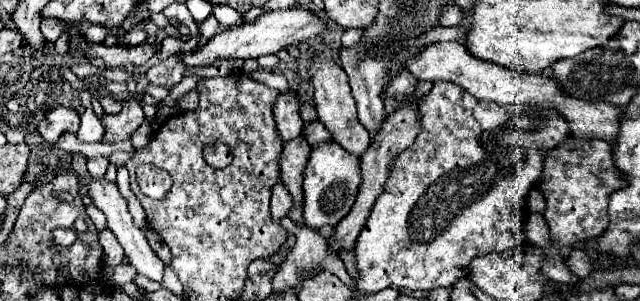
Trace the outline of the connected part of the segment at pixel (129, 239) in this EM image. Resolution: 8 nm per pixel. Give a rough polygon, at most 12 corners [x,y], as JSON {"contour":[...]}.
{"contour":[[91,178],[87,190],[107,216],[129,264],[161,282],[165,264],[133,224],[117,184]]}

